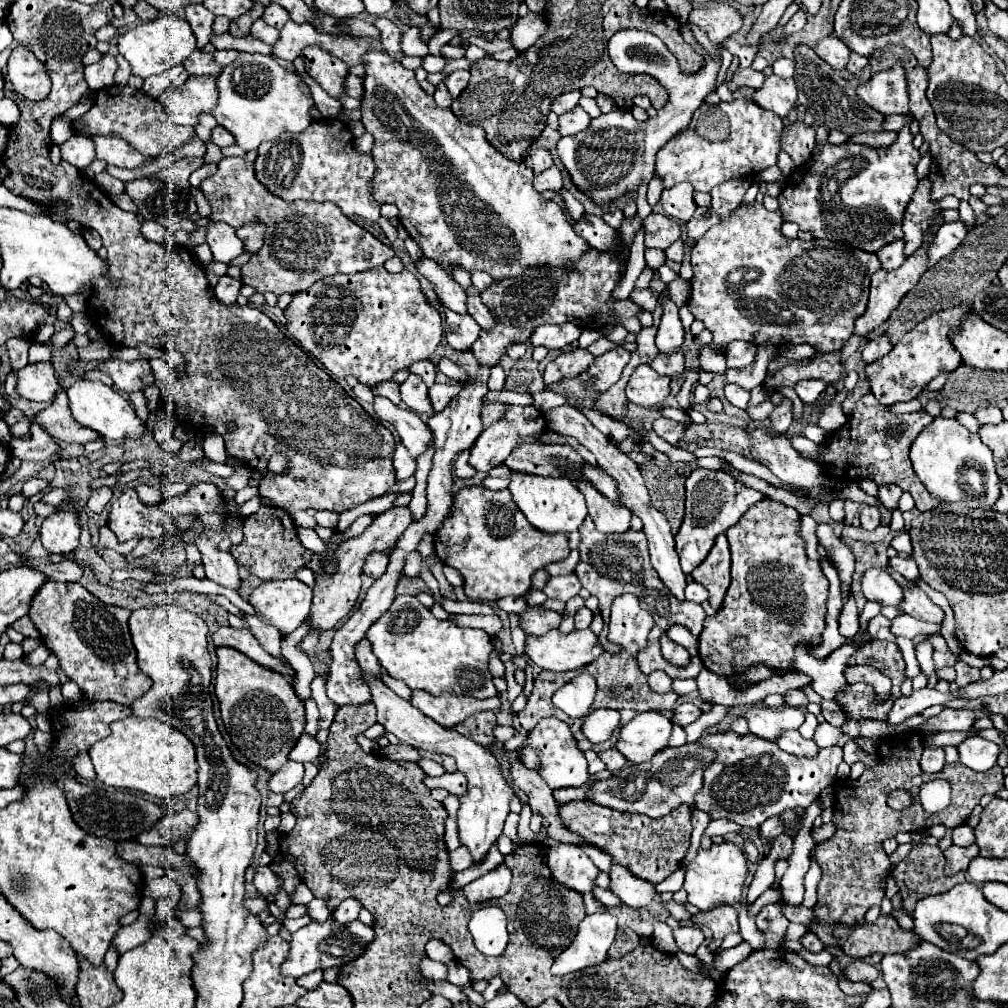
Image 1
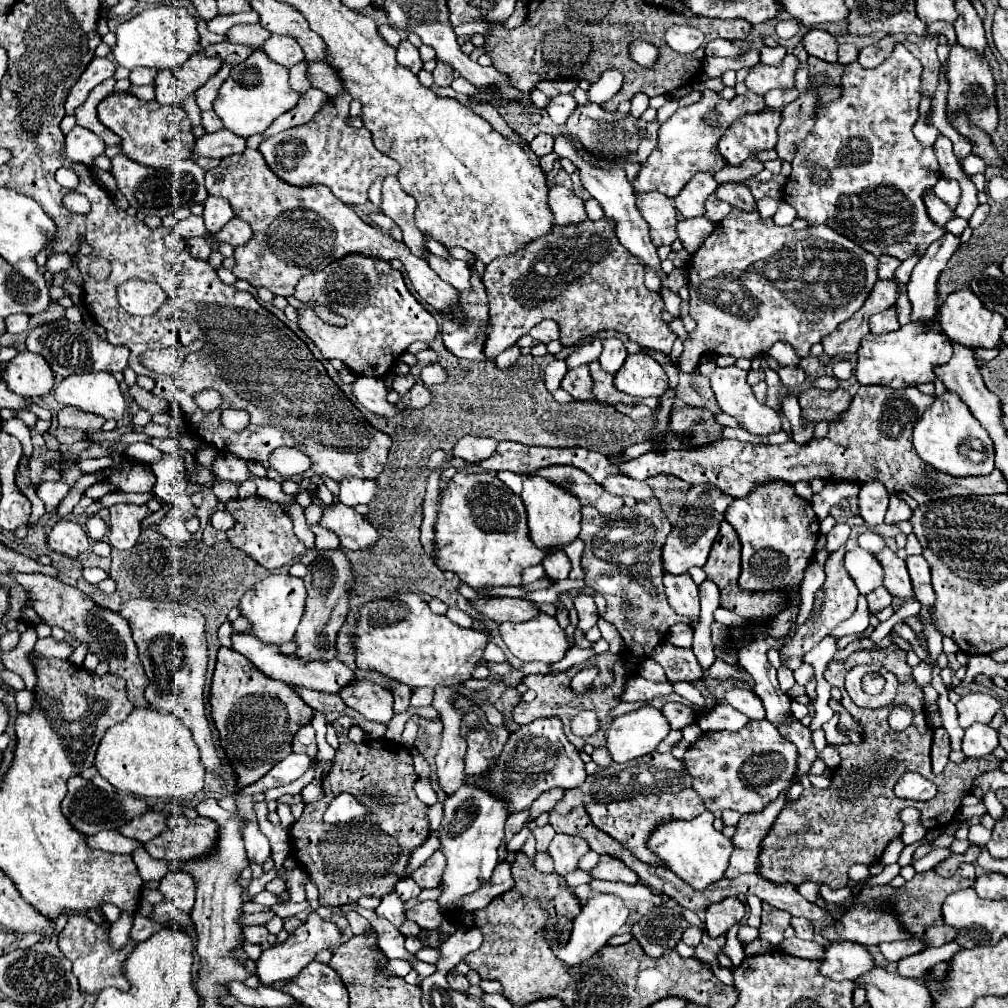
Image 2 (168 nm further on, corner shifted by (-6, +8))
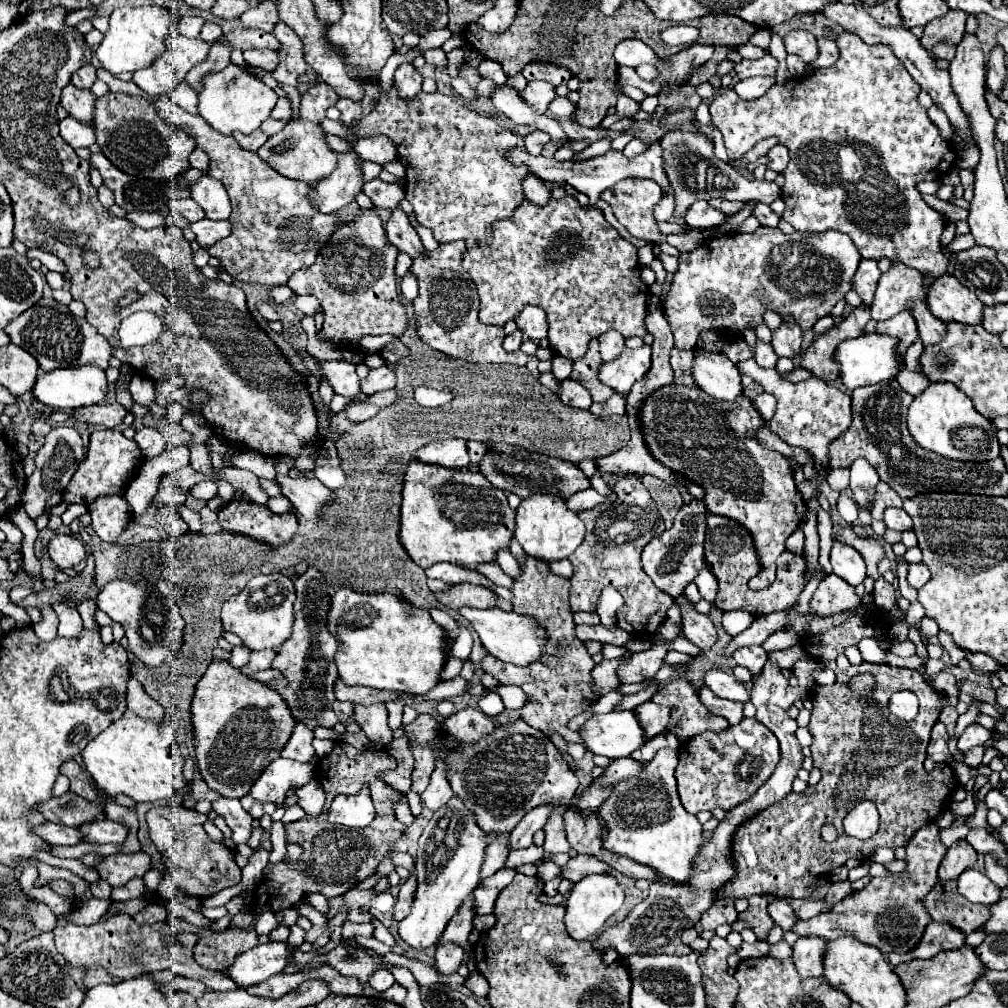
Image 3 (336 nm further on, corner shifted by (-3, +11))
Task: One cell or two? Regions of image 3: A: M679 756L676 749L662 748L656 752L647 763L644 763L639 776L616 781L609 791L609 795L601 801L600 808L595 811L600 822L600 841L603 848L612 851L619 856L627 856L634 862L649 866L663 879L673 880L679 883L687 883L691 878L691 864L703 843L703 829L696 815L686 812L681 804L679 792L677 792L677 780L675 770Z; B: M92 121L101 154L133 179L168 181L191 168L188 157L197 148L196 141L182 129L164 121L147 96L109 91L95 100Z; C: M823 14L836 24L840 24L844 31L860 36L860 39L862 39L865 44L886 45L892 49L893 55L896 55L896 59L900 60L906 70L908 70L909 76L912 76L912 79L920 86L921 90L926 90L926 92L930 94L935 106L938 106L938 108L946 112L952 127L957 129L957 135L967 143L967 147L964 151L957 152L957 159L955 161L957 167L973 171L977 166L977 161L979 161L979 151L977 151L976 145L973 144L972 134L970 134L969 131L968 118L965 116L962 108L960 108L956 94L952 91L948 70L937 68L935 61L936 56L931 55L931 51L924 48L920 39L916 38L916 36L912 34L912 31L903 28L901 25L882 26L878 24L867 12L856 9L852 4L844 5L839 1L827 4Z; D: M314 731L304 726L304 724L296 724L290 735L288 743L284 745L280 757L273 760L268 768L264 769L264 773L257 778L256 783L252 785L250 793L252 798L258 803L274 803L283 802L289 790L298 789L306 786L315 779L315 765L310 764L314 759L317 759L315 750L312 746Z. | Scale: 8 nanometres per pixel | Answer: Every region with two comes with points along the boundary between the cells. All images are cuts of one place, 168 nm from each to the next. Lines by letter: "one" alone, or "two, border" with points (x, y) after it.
A: one
B: one
C: one
D: two, border (280, 757), (294, 759), (308, 763)

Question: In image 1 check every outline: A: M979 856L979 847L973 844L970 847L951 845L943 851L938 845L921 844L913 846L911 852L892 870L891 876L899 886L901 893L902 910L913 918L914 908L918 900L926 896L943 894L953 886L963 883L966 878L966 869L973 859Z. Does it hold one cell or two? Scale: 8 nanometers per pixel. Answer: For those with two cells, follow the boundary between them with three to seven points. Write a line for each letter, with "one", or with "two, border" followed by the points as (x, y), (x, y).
A: two, border (943, 851), (943, 872), (946, 875), (959, 871), (965, 872)

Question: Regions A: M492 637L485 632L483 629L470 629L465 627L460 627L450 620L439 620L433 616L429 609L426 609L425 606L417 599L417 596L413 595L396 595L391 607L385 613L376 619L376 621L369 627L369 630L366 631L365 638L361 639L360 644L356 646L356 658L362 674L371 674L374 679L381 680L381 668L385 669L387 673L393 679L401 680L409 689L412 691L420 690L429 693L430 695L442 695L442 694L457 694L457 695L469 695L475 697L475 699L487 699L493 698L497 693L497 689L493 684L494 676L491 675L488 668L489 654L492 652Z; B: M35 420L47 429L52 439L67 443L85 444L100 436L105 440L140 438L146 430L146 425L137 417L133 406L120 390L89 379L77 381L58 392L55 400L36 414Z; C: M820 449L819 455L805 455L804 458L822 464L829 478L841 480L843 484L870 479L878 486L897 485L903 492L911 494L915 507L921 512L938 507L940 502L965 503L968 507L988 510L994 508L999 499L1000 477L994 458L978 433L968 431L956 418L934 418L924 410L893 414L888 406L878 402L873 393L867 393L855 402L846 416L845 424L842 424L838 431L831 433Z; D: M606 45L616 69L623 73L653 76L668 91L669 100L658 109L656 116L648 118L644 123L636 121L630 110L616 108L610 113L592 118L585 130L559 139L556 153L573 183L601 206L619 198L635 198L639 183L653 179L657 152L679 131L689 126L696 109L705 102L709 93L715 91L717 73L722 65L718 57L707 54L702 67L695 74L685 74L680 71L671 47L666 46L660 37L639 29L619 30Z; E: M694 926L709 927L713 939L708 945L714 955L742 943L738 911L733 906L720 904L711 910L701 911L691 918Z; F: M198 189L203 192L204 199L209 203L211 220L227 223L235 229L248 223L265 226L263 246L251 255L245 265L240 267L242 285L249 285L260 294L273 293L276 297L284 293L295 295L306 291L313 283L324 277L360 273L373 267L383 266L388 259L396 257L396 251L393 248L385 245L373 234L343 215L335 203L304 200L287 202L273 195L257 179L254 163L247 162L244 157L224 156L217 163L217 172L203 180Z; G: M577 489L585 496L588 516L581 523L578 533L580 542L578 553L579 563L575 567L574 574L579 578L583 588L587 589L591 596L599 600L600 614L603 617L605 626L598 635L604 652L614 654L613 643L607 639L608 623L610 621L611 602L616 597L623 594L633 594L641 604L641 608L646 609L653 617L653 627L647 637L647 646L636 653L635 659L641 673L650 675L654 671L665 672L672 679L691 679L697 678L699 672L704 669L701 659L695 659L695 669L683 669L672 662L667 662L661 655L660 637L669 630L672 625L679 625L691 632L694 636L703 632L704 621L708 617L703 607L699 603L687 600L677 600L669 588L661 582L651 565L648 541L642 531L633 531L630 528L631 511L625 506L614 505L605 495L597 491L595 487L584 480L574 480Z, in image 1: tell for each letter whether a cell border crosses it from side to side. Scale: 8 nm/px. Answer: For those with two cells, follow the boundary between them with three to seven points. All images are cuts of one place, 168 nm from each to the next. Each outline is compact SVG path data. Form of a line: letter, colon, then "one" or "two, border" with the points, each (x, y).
A: two, border (366, 637), (372, 654), (382, 667)
B: two, border (64, 390), (70, 414), (79, 423), (88, 426), (99, 436)
C: two, border (934, 418), (916, 435), (910, 444), (908, 457), (917, 478), (939, 502)
D: one
E: two, border (739, 932), (728, 933), (712, 952)
F: one
G: two, border (587, 516), (591, 519), (594, 526), (604, 534), (621, 534), (629, 527)

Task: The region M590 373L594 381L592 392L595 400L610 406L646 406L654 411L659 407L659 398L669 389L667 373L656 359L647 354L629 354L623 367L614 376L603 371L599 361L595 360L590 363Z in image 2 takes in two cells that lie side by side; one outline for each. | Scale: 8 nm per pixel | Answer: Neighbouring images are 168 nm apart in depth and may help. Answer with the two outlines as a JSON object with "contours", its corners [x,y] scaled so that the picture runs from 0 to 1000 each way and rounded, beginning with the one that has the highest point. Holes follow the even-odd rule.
{"contours":[[[[624,351],[618,364],[609,372],[609,382],[626,393],[655,395],[664,386],[664,376],[648,354]]],[[[593,357],[585,360],[585,370],[589,378],[588,393],[594,400],[605,403],[612,401],[618,401],[624,404],[641,403],[645,404],[647,408],[654,404],[653,394],[631,394],[619,388],[614,388],[609,382],[609,373],[598,368]]]]}

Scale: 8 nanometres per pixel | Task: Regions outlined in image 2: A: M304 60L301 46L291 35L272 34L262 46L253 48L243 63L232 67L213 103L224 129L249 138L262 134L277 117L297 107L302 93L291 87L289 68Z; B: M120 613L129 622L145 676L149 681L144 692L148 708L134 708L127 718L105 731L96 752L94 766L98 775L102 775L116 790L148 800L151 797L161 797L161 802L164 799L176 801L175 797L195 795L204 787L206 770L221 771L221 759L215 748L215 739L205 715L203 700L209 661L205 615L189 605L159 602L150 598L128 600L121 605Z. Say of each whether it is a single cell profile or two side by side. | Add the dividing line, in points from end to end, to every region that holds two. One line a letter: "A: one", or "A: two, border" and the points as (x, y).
A: two, border (262, 46), (262, 50), (273, 61), (283, 64), (288, 68)
B: two, border (148, 708), (171, 712), (188, 728), (199, 751), (199, 762), (205, 770)

